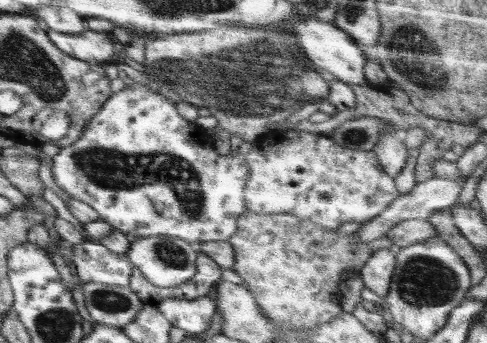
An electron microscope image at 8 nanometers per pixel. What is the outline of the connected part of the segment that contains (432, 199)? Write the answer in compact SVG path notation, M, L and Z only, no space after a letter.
M435 176L427 181L418 182L410 193L399 196L396 200L392 201L392 204L388 205L386 210L380 213L380 216L361 223L360 229L354 235L357 236L356 239L360 243L368 243L368 241L374 241L385 236L400 221L405 221L406 219L428 219L433 212L451 208L452 205L455 205L458 202L462 188L461 179L454 181Z

